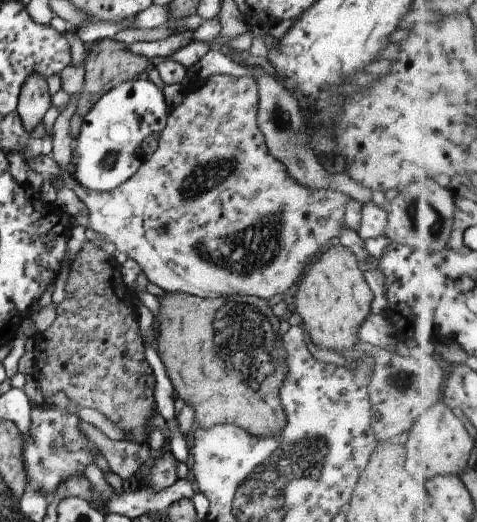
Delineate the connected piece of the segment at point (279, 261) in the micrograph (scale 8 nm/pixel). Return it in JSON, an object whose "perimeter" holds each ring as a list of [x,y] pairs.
{"perimeter":[[[211,75],[205,79],[197,80],[193,85],[185,90],[185,96],[173,108],[169,109],[168,118],[165,120],[165,127],[161,132],[157,149],[143,162],[139,169],[119,187],[109,190],[109,192],[87,191],[76,183],[72,176],[63,169],[53,168],[53,175],[61,178],[62,184],[73,191],[75,196],[83,202],[87,209],[87,225],[94,233],[104,234],[107,242],[111,242],[114,248],[125,253],[129,260],[135,261],[141,273],[145,275],[147,281],[155,284],[161,290],[171,292],[187,292],[193,296],[201,298],[217,298],[217,296],[229,296],[229,294],[253,294],[259,299],[271,299],[281,292],[287,292],[300,280],[309,264],[313,263],[318,254],[318,246],[327,248],[334,238],[340,236],[344,226],[344,215],[346,207],[351,199],[344,193],[338,192],[336,187],[330,189],[319,189],[309,192],[303,186],[295,184],[283,170],[283,166],[269,156],[261,132],[256,124],[258,110],[257,84],[249,76],[234,78],[227,75]]]}

